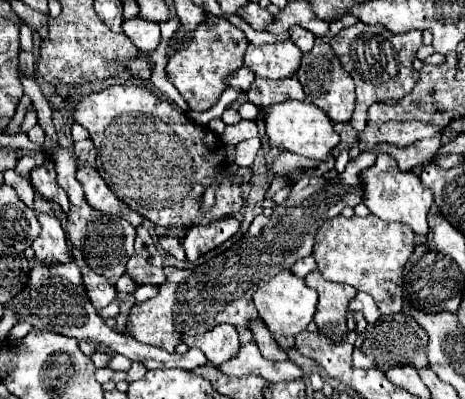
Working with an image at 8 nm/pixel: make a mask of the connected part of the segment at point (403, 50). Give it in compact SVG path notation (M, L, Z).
M355 23L341 29L331 41L331 49L339 57L343 69L353 77L357 85L357 103L351 117L351 127L363 131L367 125L367 109L371 103L383 103L389 99L403 99L419 81L419 71L413 69L413 59L421 47L421 31L409 31L401 35L389 33L383 25Z

